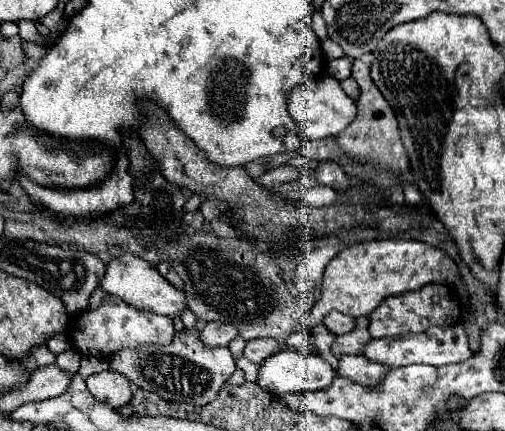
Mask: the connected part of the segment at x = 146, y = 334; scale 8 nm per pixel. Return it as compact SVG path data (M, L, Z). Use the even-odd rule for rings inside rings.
M112 295L98 309L84 311L82 315L78 315L70 327L72 345L80 353L86 353L92 357L108 357L124 347L138 347L138 345L150 345L150 343L164 345L166 341L170 341L172 335L174 335L174 325L170 317L138 311Z

